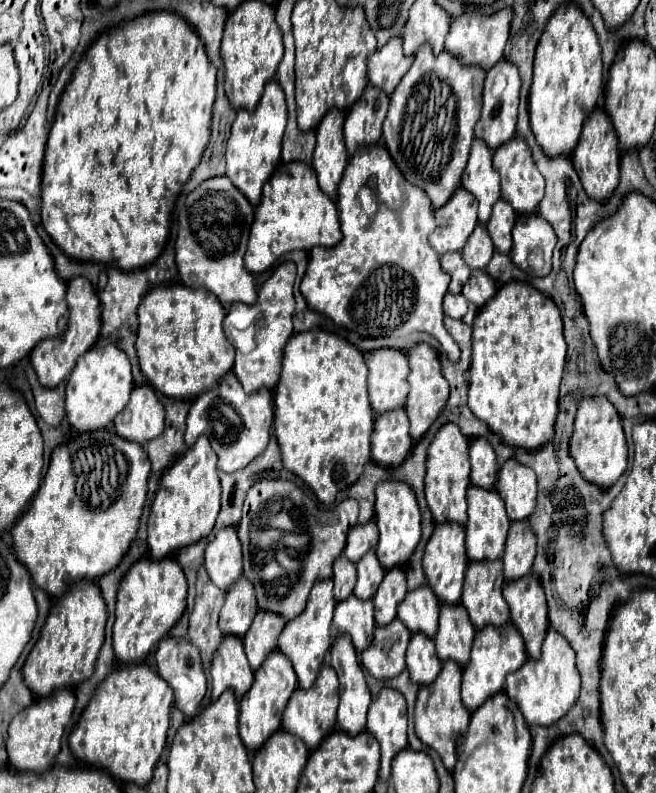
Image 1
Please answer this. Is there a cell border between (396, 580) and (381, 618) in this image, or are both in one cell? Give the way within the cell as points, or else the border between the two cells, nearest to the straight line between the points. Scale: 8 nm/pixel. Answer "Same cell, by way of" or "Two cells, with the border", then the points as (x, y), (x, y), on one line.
Same cell, by way of (388, 587), (386, 610)

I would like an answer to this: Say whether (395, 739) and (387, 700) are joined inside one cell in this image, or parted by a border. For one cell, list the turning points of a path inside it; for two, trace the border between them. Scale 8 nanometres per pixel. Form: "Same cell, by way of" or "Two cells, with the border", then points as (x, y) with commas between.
Same cell, by way of (396, 734)

